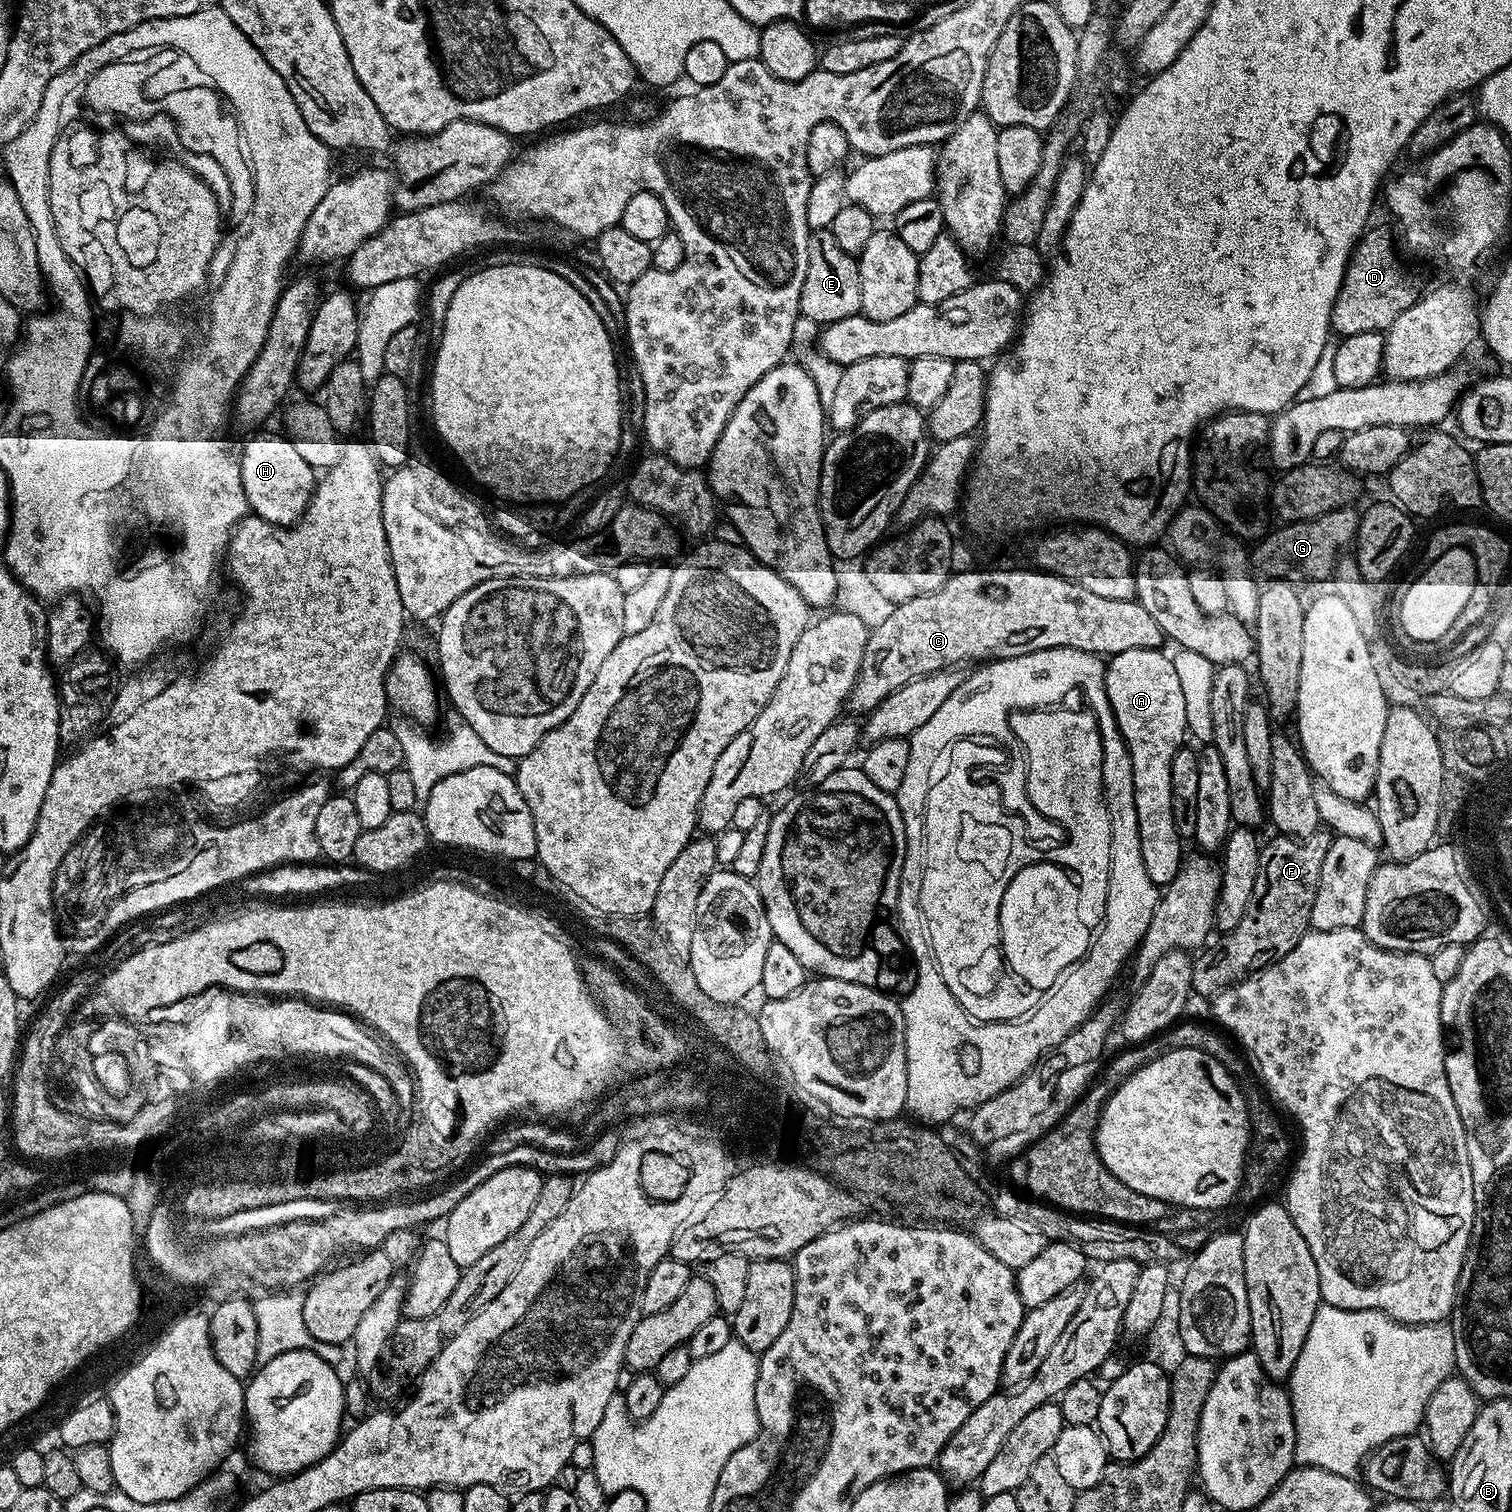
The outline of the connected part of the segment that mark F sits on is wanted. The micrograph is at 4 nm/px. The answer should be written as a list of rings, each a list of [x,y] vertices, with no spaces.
[[[1317,830],[1303,838],[1279,834],[1273,837],[1269,844],[1265,843],[1261,847],[1258,874],[1254,878],[1254,894],[1250,894],[1250,906],[1242,922],[1238,922],[1234,930],[1223,933],[1217,944],[1209,943],[1199,953],[1201,956],[1197,955],[1192,961],[1191,991],[1195,995],[1197,992],[1200,996],[1211,998],[1224,988],[1243,980],[1245,976],[1251,976],[1254,972],[1261,972],[1263,968],[1276,964],[1283,956],[1290,954],[1290,950],[1294,950],[1294,946],[1298,946],[1298,942],[1310,930],[1310,910],[1314,906],[1318,874],[1322,874],[1322,858],[1326,858],[1326,850],[1332,845],[1333,837],[1324,830]]]

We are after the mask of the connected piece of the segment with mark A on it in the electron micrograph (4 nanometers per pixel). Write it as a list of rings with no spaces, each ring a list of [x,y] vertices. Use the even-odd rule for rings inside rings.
[[[1159,648],[1150,650],[1126,650],[1122,654],[1111,657],[1104,670],[1104,689],[1110,702],[1110,710],[1114,710],[1114,718],[1118,730],[1128,748],[1134,778],[1134,806],[1138,810],[1138,838],[1142,844],[1142,863],[1146,866],[1146,874],[1150,874],[1150,882],[1158,886],[1166,886],[1178,874],[1182,863],[1180,844],[1182,837],[1174,826],[1174,810],[1170,806],[1170,762],[1174,762],[1174,754],[1185,743],[1184,731],[1190,728],[1186,718],[1186,698],[1182,694],[1182,682],[1178,678],[1178,670],[1174,670],[1172,656]]]

